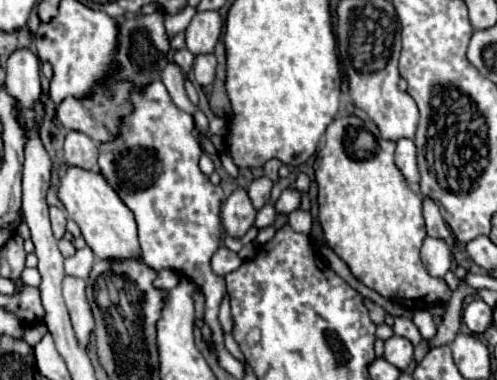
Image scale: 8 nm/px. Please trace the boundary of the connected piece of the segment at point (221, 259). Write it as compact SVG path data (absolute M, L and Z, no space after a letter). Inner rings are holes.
M221 245L221 247L215 251L213 259L211 259L211 267L213 267L213 271L215 271L217 275L227 275L227 273L235 271L239 265L241 265L239 255L233 253L231 249L227 249L225 245Z

